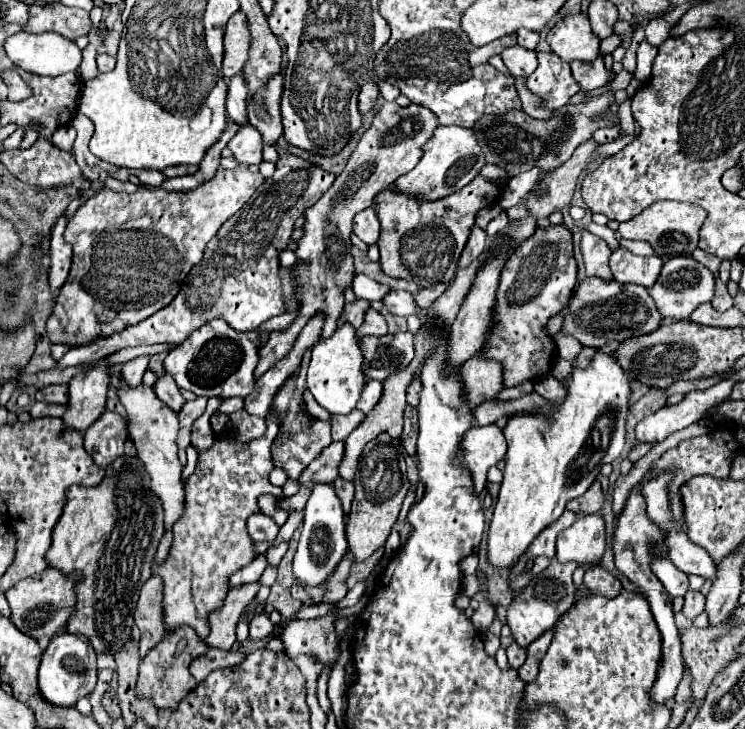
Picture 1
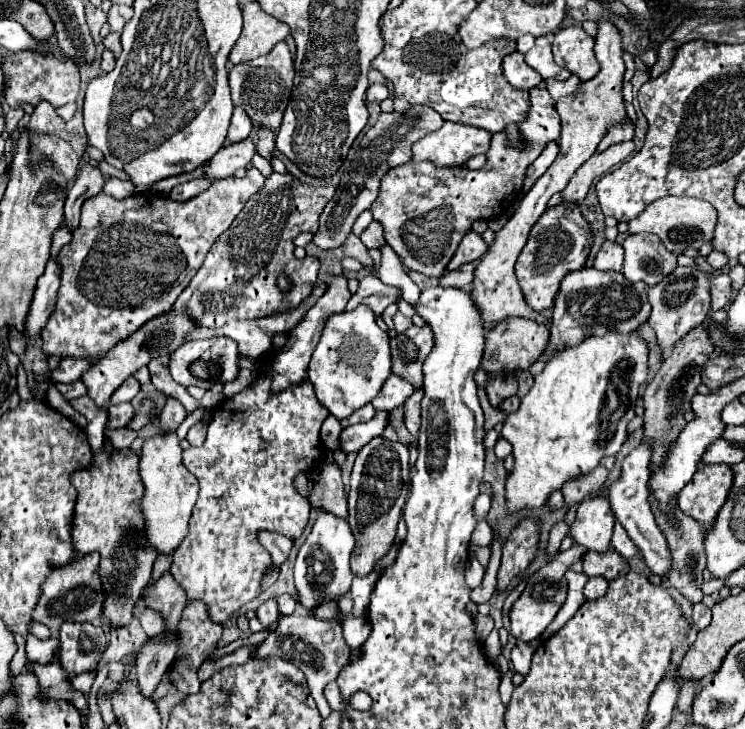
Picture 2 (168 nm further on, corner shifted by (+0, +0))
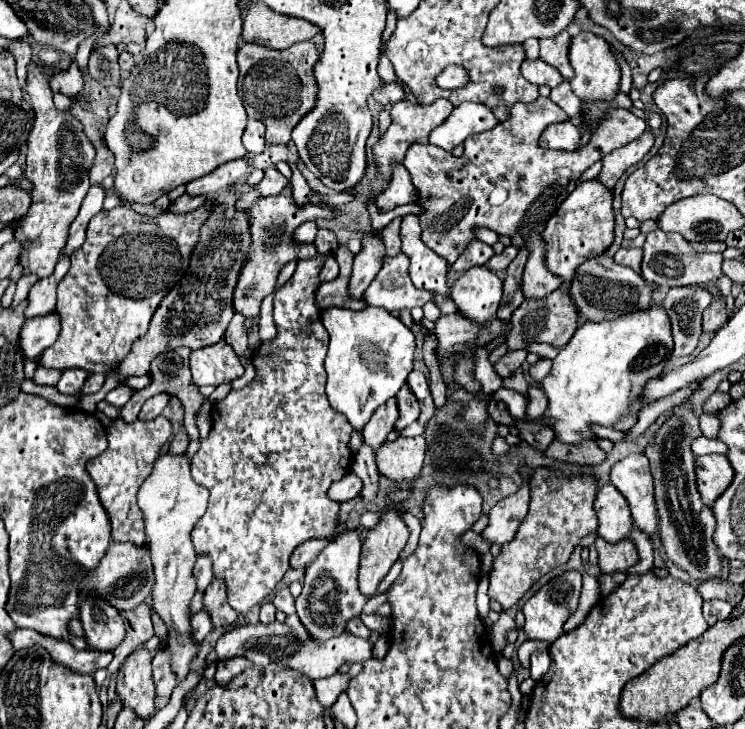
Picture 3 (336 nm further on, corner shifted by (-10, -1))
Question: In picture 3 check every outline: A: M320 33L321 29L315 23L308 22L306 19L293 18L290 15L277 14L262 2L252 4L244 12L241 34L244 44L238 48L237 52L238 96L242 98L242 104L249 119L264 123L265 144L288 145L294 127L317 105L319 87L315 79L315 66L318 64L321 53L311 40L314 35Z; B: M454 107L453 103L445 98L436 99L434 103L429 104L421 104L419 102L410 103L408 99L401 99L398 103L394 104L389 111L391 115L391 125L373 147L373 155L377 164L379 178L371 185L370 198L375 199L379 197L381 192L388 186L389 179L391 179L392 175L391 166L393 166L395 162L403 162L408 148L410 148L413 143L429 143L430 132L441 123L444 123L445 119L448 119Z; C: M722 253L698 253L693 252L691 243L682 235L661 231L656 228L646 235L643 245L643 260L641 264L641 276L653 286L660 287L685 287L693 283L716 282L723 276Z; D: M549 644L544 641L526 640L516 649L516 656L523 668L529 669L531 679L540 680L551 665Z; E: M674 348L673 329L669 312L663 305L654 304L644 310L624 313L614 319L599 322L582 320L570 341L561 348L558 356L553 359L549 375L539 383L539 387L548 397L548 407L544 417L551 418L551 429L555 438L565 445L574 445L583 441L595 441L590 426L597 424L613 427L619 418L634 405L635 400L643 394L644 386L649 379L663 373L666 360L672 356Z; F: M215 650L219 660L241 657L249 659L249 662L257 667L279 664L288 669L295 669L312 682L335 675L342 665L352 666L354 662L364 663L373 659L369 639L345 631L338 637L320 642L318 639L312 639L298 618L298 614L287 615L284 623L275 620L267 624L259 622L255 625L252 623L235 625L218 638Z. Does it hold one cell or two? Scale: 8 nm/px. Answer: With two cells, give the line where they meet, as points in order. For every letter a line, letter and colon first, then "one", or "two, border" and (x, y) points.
A: two, border (310, 40), (301, 40), (282, 49), (273, 49), (258, 41), (244, 42)
B: one
C: one
D: two, border (547, 649), (537, 649), (529, 657), (529, 668)
E: one
F: one

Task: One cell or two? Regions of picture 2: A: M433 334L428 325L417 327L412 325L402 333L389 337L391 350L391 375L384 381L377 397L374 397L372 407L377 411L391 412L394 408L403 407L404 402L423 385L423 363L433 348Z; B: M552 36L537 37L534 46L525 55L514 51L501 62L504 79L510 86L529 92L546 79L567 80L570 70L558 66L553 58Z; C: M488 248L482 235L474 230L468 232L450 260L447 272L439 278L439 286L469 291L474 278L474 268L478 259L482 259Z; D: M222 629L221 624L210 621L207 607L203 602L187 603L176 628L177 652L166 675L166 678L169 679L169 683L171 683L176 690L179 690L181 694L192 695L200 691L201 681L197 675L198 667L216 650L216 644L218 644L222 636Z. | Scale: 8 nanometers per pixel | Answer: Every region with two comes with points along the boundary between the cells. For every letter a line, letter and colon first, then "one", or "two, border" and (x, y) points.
A: two, border (391, 374), (397, 374), (404, 378), (415, 389)
B: two, border (525, 55), (524, 60), (543, 79)
C: two, border (475, 264), (469, 261), (447, 271)
D: one

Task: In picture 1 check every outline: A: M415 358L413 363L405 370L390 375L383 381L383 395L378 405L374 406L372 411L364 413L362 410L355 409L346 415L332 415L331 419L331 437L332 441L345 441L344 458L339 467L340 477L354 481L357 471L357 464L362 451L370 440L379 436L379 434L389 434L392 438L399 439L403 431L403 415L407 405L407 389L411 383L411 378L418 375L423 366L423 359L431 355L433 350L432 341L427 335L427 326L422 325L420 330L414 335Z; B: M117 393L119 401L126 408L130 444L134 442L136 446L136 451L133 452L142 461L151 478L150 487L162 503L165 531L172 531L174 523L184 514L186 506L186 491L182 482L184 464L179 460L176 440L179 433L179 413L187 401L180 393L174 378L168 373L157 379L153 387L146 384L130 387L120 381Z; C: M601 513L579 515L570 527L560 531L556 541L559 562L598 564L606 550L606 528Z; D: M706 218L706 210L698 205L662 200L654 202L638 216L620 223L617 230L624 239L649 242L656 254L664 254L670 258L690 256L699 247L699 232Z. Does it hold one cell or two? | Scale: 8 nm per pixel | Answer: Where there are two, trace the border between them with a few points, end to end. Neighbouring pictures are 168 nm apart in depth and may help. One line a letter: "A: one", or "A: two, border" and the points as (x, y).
A: two, border (367, 415), (345, 438), (345, 441)
B: two, border (153, 387), (155, 393), (171, 409), (178, 413)
C: one
D: one

